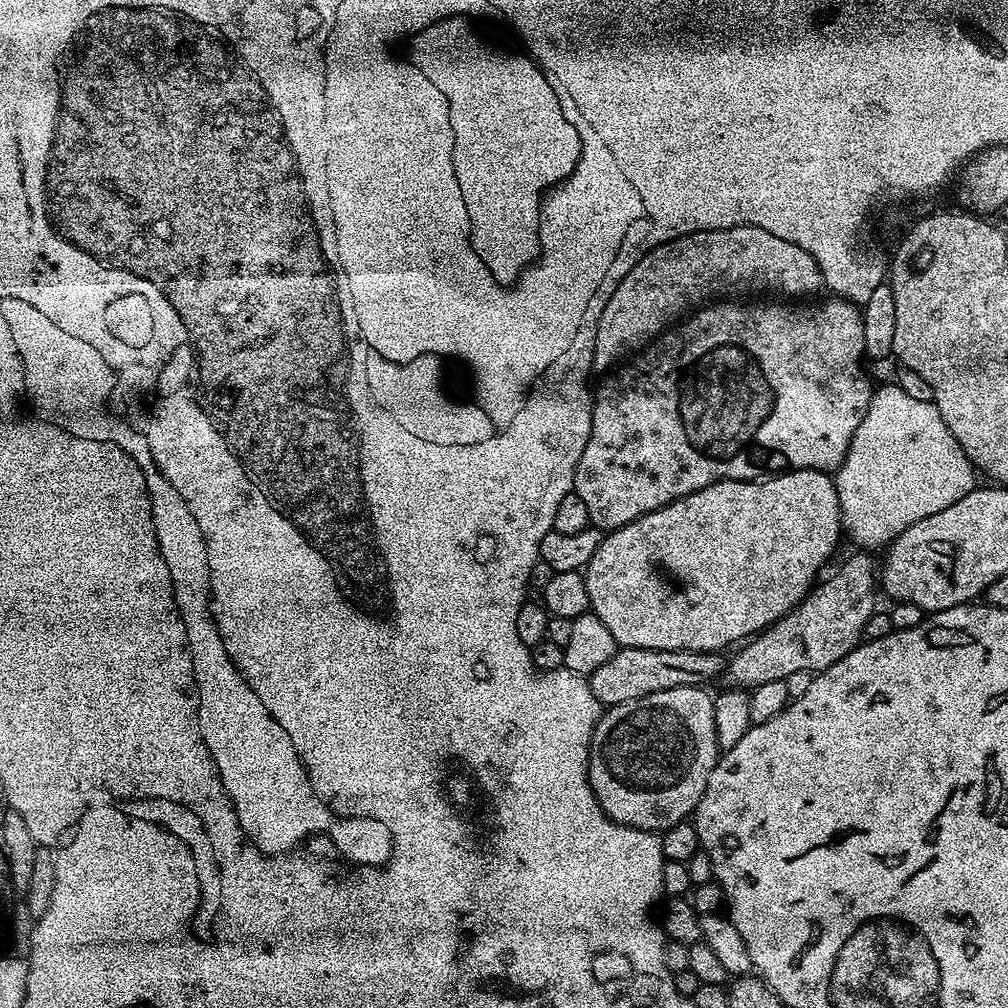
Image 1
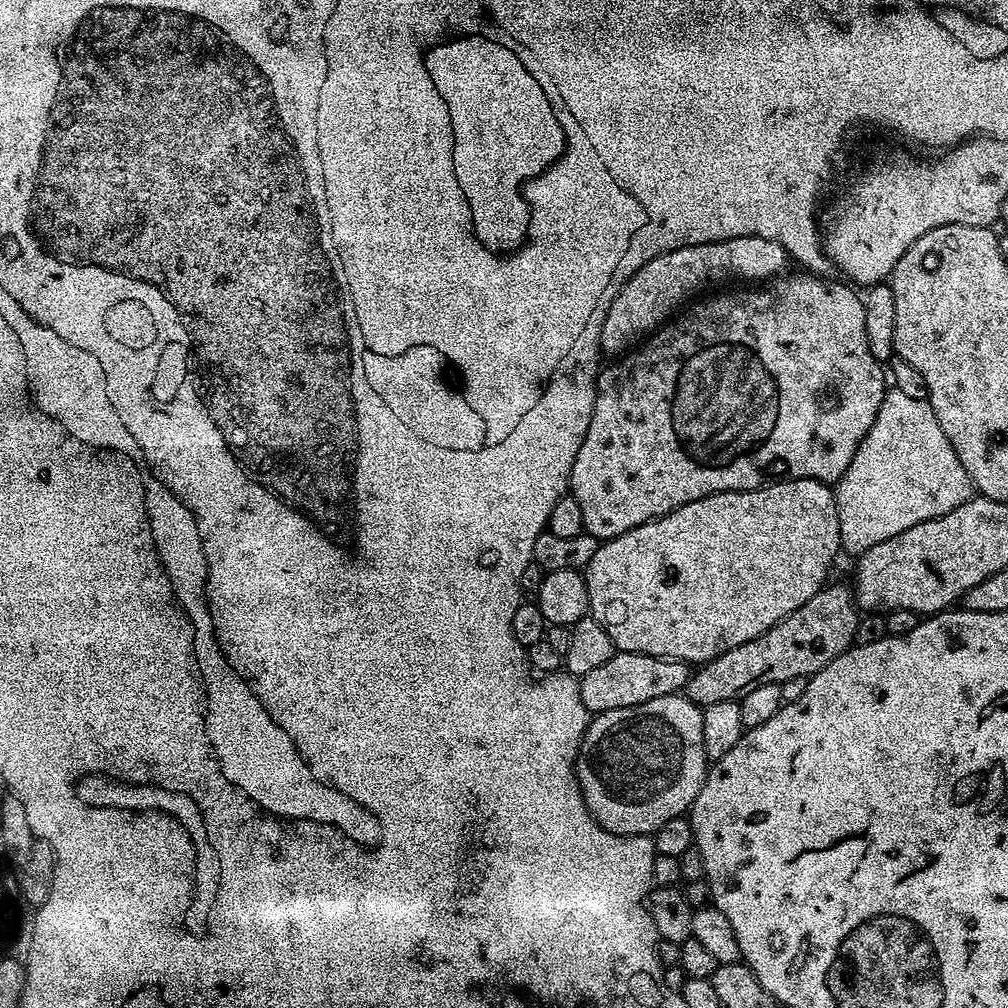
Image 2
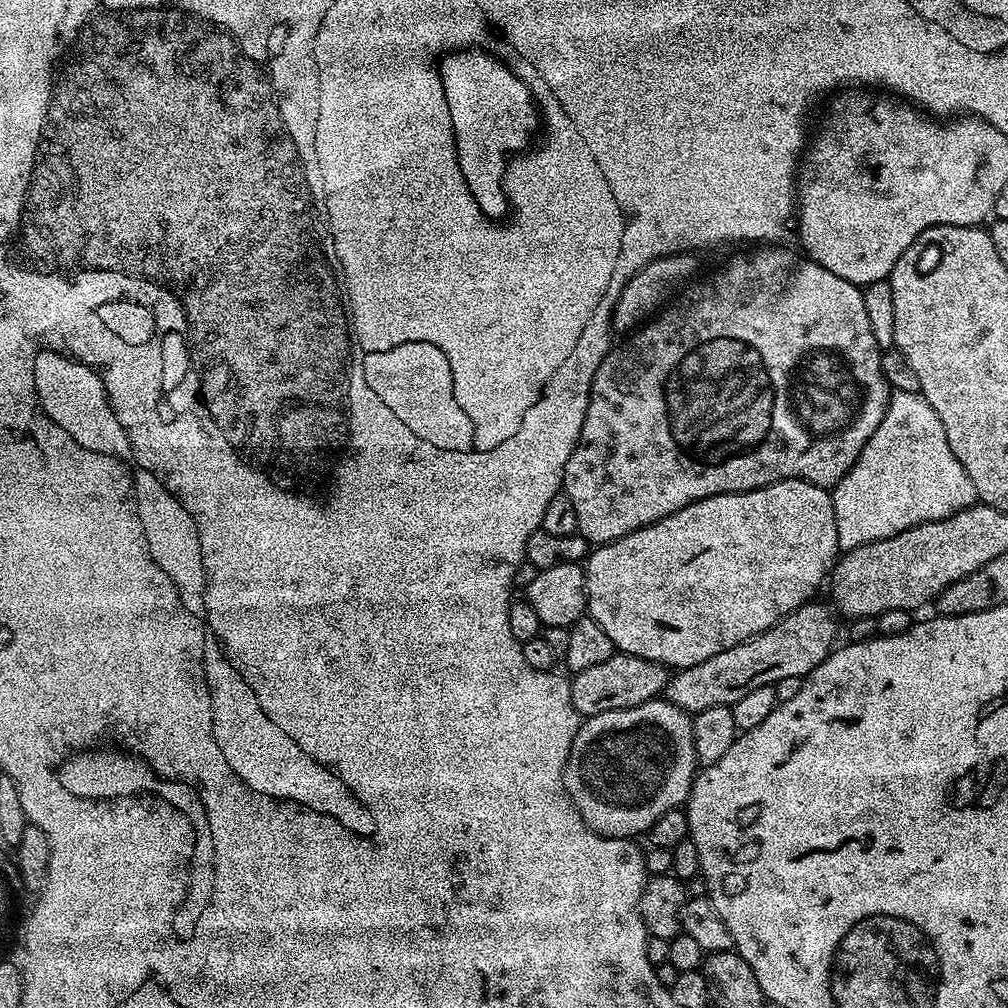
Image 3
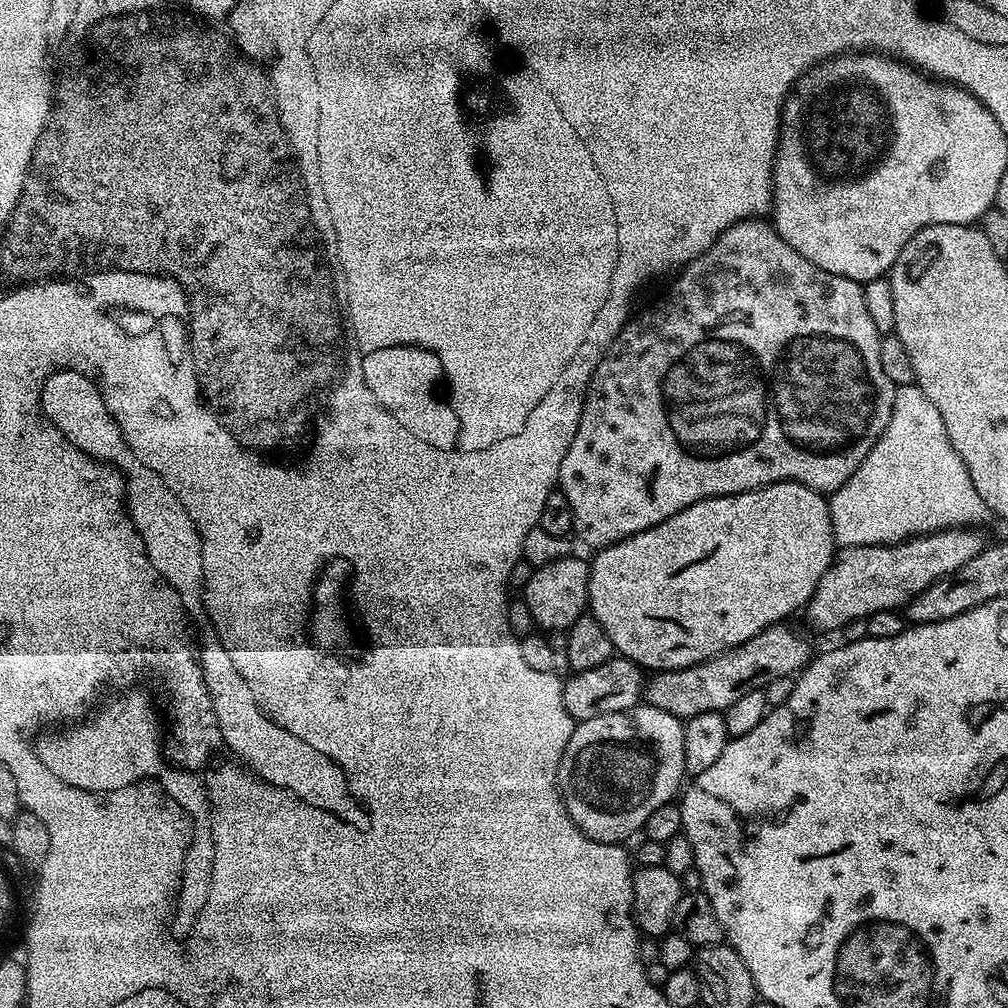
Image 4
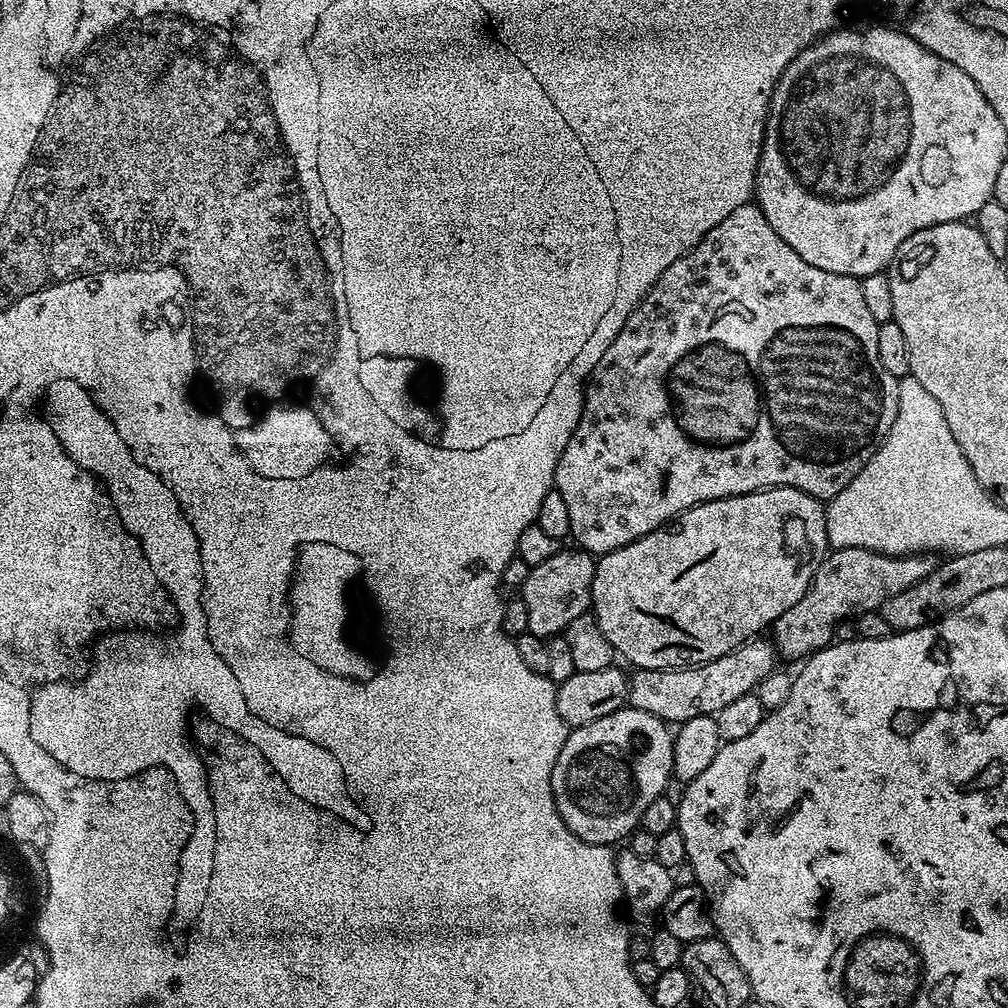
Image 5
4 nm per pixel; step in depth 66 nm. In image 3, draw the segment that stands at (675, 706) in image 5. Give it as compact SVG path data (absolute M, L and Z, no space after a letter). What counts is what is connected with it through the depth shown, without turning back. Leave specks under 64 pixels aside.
M809 602L794 609L761 636L714 654L714 658L698 666L679 669L669 679L666 698L682 711L695 714L710 710L710 706L731 706L738 702L738 698L750 694L750 690L758 690L758 686L775 686L782 678L809 676L830 655L837 643L837 613L829 605L828 609L826 605L816 603Z

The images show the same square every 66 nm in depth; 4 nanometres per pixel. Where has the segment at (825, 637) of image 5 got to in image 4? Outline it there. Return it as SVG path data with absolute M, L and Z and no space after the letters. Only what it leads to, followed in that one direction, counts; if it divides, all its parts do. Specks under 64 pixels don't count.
M975 527L943 528L940 532L928 532L925 536L914 536L899 544L867 544L866 546L844 546L832 558L832 565L822 574L814 594L808 599L808 620L820 632L832 632L856 619L865 619L878 610L900 610L909 604L922 590L944 576L954 574L970 558L974 558L986 547L986 540L979 536Z

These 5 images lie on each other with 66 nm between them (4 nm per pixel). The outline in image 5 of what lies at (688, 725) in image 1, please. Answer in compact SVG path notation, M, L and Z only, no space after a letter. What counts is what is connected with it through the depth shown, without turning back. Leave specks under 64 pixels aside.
M631 706L606 714L606 718L586 722L586 726L581 728L571 729L562 746L562 754L556 756L551 778L554 802L562 822L566 822L568 829L582 842L616 846L619 840L627 841L640 827L646 806L669 791L668 780L673 779L673 735L673 729L665 721Z

